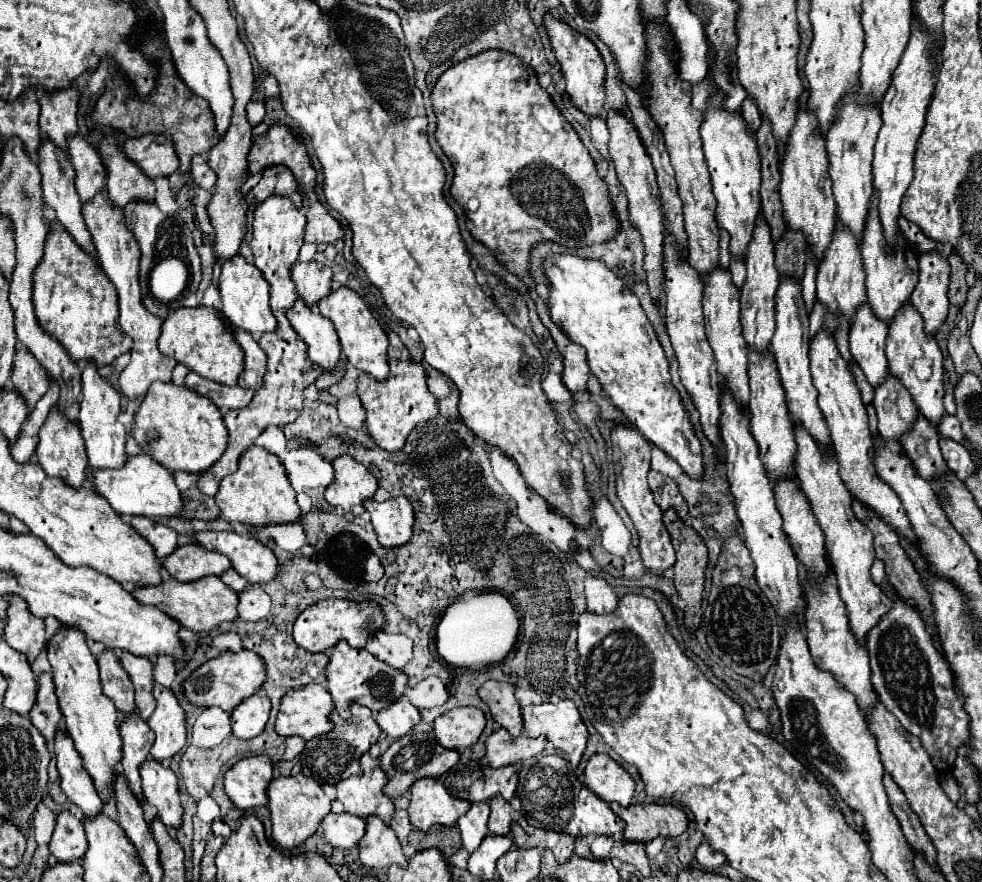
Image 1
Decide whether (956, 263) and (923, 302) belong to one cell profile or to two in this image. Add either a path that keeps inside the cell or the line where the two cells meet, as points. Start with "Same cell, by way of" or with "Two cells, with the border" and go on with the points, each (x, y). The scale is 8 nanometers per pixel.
Two cells, with the border (948, 259), (951, 268), (948, 298), (951, 304)

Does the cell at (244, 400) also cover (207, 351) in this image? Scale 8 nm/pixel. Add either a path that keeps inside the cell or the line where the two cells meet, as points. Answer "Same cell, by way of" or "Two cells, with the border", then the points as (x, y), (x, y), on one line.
Two cells, with the border (190, 371), (196, 372), (196, 374), (199, 374), (200, 376), (207, 378), (208, 380), (213, 380), (214, 382), (225, 384), (229, 387), (237, 385)

